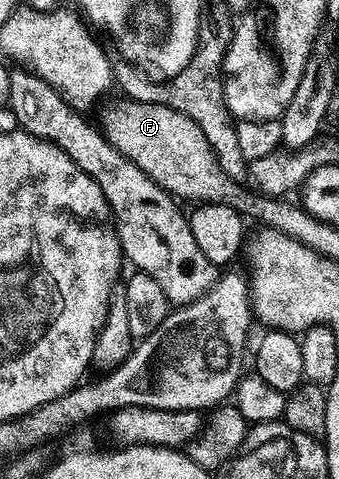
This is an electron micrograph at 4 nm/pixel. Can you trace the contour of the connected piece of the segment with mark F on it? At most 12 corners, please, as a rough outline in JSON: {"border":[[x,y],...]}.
{"border":[[119,96],[98,125],[191,204],[255,202],[183,111]]}

